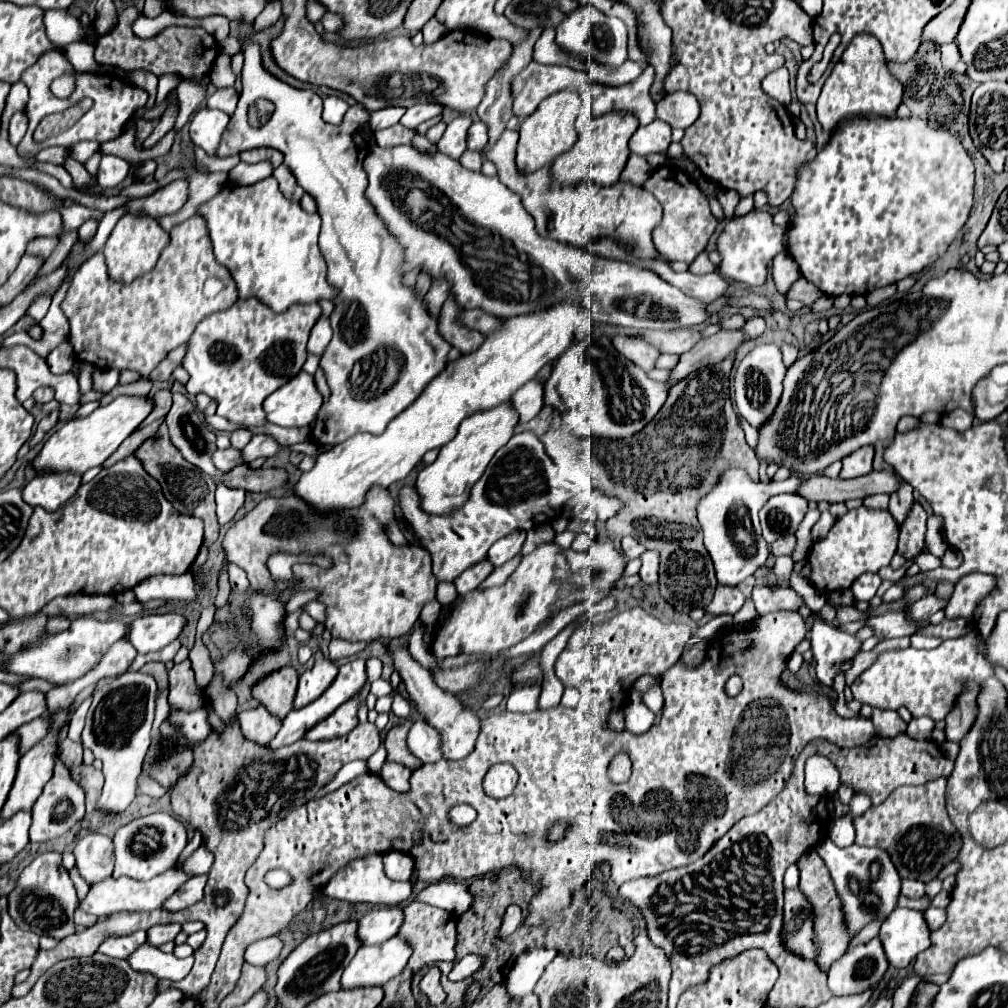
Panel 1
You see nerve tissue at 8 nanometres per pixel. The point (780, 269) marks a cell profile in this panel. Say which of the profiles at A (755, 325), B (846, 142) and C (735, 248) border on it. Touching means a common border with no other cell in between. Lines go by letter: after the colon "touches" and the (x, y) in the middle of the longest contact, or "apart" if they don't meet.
A: apart
B: touches (795, 261)
C: touches (773, 260)

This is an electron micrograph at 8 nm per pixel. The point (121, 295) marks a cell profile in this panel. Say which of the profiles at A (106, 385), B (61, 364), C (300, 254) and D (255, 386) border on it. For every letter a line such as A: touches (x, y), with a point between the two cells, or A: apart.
A: touches (109, 368)
B: touches (72, 348)
C: touches (216, 259)
D: touches (209, 315)

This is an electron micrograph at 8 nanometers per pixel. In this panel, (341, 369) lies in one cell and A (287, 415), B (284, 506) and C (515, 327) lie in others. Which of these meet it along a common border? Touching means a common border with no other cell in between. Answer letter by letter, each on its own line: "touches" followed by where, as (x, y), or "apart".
A: touches (317, 414)
B: apart
C: touches (396, 415)

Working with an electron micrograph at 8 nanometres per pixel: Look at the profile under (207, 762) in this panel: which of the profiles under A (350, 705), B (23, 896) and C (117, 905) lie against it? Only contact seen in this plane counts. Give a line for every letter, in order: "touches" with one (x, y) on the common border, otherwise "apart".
A: touches (331, 737)
B: touches (67, 935)
C: touches (130, 911)

